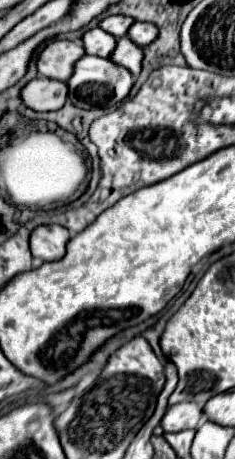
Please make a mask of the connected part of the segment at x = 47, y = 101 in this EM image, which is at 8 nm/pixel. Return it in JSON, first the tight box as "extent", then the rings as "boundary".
{"extent":[22,79,68,111],"boundary":[[[32,79],[22,89],[22,101],[34,111],[56,111],[68,99],[68,85],[54,79]]]}

